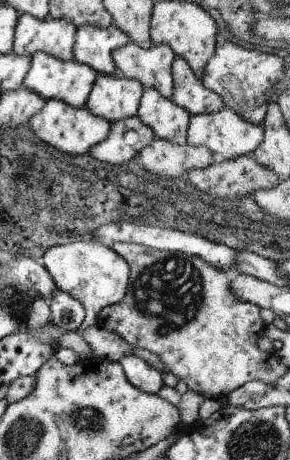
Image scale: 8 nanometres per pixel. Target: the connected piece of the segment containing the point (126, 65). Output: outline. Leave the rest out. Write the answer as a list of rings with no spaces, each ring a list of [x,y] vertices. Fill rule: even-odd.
[[[129,42],[120,49],[113,50],[112,57],[119,74],[139,81],[145,88],[157,90],[165,98],[172,98],[172,64],[176,54],[170,46],[161,43],[142,49]]]

